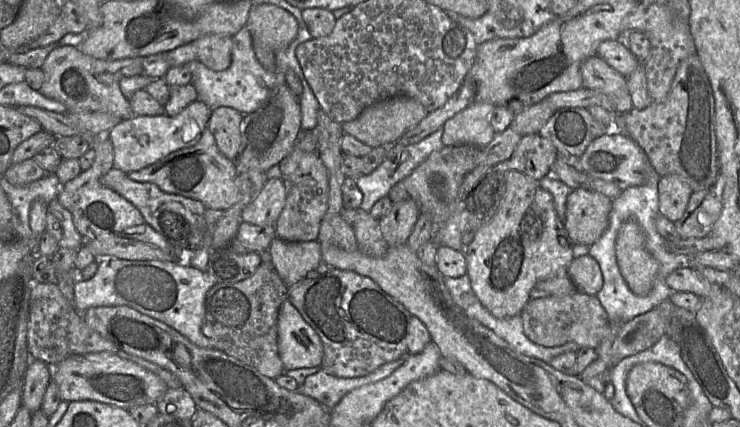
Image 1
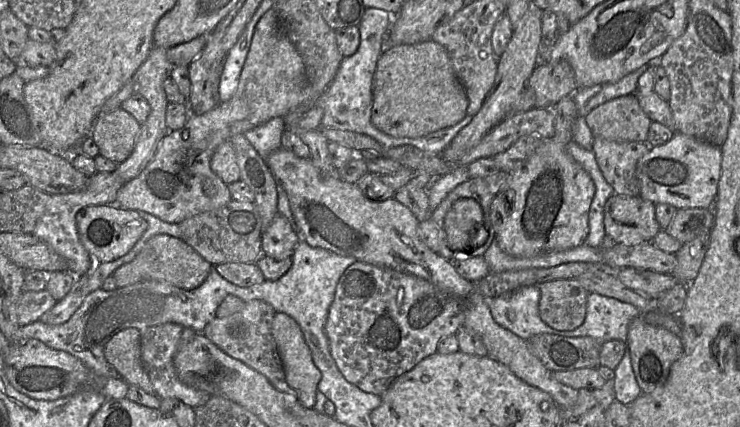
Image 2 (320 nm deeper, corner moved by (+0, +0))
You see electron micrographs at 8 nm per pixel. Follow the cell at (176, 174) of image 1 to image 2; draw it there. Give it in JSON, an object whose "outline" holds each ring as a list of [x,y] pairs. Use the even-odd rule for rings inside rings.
{"outline":[[[270,8],[258,21],[250,48],[241,71],[239,84],[234,95],[225,102],[219,102],[213,109],[203,114],[190,113],[185,126],[168,131],[160,141],[151,161],[142,172],[123,184],[117,193],[115,204],[125,209],[144,211],[168,223],[180,223],[197,214],[220,208],[232,200],[228,185],[211,169],[213,153],[219,145],[237,134],[244,134],[274,117],[284,117],[293,109],[309,102],[311,89],[303,60],[295,46],[281,31],[277,14]],[[211,179],[215,192],[208,195],[203,189],[203,180]]]}

